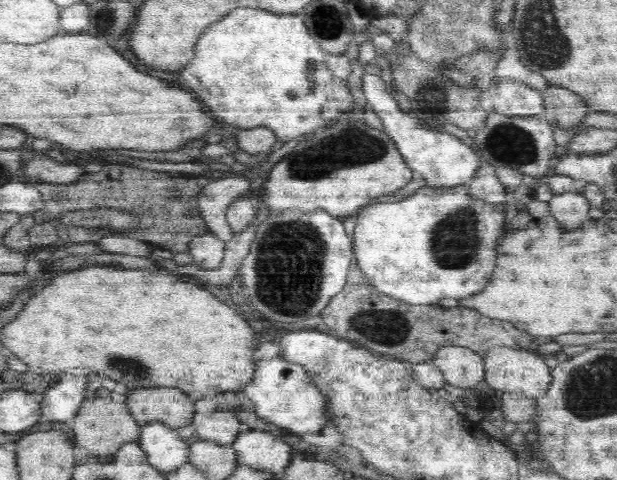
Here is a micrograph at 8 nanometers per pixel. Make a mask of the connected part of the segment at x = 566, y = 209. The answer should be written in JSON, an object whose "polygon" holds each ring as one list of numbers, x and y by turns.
{"polygon":[[564,192,553,195,549,202,551,215,563,229,574,230,589,220,591,210,588,199,580,193]]}

